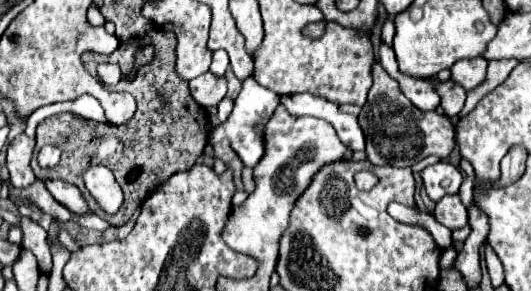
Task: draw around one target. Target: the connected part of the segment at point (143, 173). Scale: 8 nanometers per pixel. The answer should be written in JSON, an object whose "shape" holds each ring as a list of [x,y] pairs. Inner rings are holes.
{"shape":[[[154,30],[152,34],[148,34],[142,40],[126,42],[123,44],[123,48],[116,50],[115,56],[113,53],[110,56],[105,56],[104,60],[107,59],[106,61],[109,63],[118,64],[122,74],[126,76],[134,68],[134,55],[140,44],[154,46],[154,60],[146,66],[140,66],[137,70],[138,75],[132,81],[124,78],[124,82],[120,82],[120,92],[129,91],[137,100],[136,114],[124,126],[98,124],[98,122],[84,120],[78,116],[72,118],[72,114],[58,114],[58,116],[46,118],[36,128],[36,150],[34,150],[34,160],[32,160],[32,170],[34,170],[36,178],[38,180],[40,178],[60,178],[64,182],[76,184],[84,199],[90,202],[90,206],[94,206],[98,210],[96,214],[100,214],[102,218],[108,214],[104,214],[104,210],[100,210],[100,206],[86,190],[82,174],[86,172],[86,168],[90,164],[104,164],[114,172],[118,184],[124,190],[124,204],[114,214],[114,222],[110,223],[113,226],[126,224],[132,218],[132,214],[136,212],[136,208],[152,192],[156,192],[156,188],[160,188],[172,174],[190,170],[196,164],[196,158],[204,152],[204,146],[208,144],[208,136],[204,132],[204,126],[208,122],[208,112],[192,100],[190,90],[188,90],[188,80],[184,80],[176,74],[176,34],[174,32]],[[160,88],[172,90],[172,94],[164,102],[160,102],[156,98],[156,90],[160,90]],[[148,119],[152,119],[152,125],[142,125],[143,120]],[[46,144],[58,146],[62,150],[62,160],[56,168],[42,170],[38,166],[36,154]]]}

